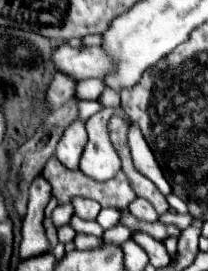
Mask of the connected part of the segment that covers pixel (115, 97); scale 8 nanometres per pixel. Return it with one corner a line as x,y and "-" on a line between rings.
106,88
98,98
102,108
120,108
120,94
112,88

